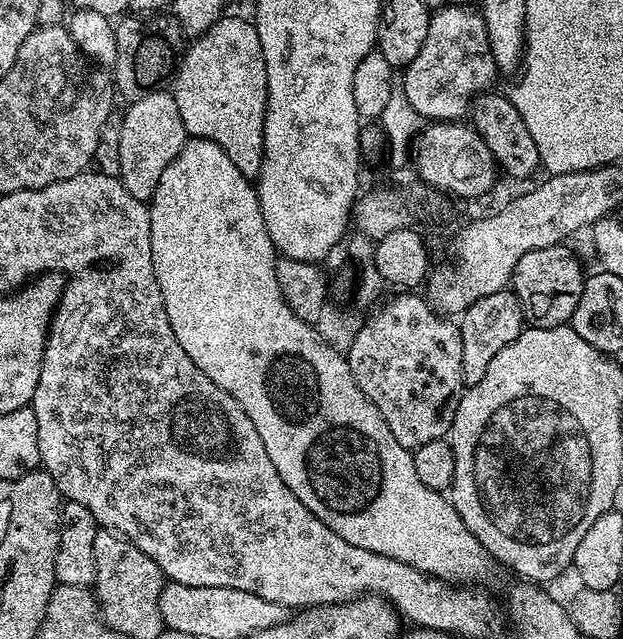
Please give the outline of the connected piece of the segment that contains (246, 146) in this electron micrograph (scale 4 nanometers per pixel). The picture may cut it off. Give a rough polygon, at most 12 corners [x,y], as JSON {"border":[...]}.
{"border":[[224,16],[180,57],[188,135],[258,179],[267,73],[254,21]]}

